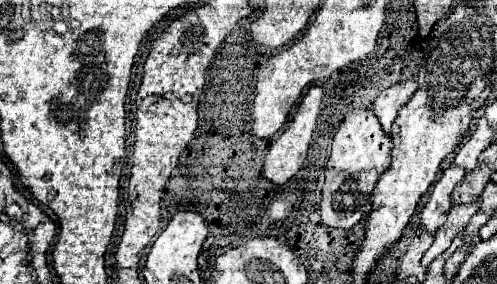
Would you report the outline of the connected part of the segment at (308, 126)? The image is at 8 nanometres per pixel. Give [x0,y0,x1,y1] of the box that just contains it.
[263,87,323,185]

